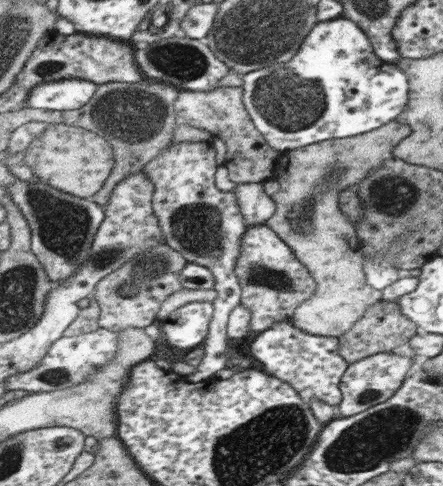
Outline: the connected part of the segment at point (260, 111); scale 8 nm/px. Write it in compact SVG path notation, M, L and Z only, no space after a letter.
M347 18L317 22L289 62L245 74L241 88L243 106L253 126L277 154L321 144L323 140L347 140L351 136L363 136L363 132L375 132L391 124L409 104L409 76L397 64L387 64L377 58L369 38Z

